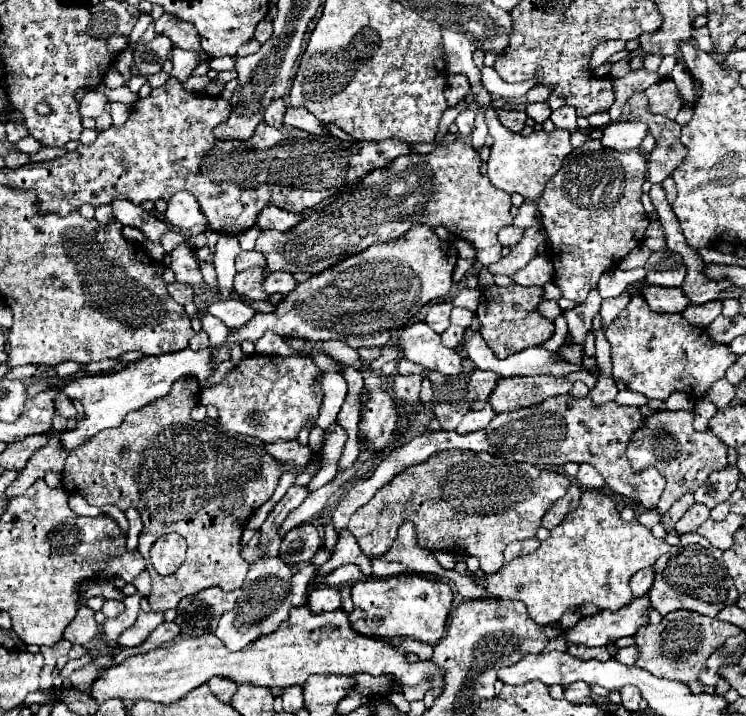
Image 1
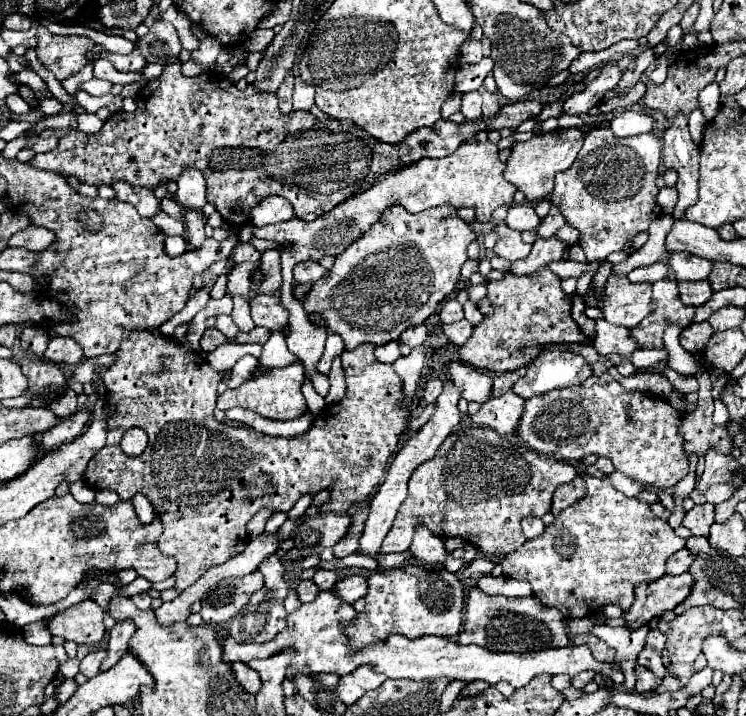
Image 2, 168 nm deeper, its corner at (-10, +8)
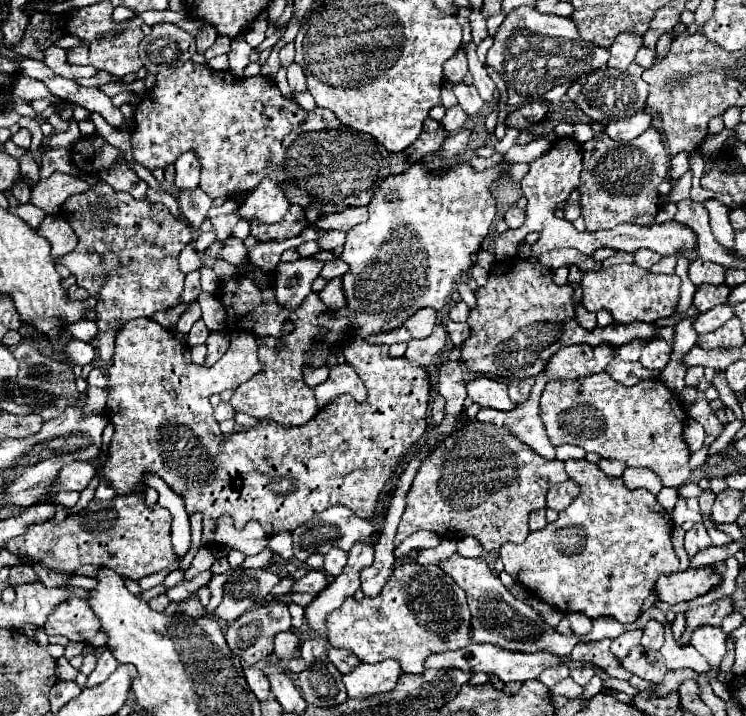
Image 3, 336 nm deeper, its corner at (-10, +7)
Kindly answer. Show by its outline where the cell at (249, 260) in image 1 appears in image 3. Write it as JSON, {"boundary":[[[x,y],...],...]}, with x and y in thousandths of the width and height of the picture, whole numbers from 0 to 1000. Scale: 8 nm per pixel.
{"boundary":[[[306,334],[300,339],[300,351],[298,351],[298,362],[303,362],[311,370],[327,370],[332,365],[332,348],[322,334]]]}

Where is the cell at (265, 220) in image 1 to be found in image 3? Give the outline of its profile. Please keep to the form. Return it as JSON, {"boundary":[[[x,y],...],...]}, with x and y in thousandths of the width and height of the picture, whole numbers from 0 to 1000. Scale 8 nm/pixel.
{"boundary":[[[354,250],[335,267],[330,281],[322,284],[319,297],[330,309],[373,311],[386,289],[389,284],[383,281],[378,264],[365,250]]]}

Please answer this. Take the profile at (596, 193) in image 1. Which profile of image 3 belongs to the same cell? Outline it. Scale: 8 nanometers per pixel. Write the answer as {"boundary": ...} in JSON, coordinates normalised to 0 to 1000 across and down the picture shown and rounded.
{"boundary":[[[869,180],[847,197],[823,197],[812,186],[799,186],[780,203],[783,236],[777,242],[777,297],[786,309],[786,323],[823,320],[842,309],[850,314],[871,314],[882,297],[882,258],[895,247],[898,216],[887,203],[885,186]]]}

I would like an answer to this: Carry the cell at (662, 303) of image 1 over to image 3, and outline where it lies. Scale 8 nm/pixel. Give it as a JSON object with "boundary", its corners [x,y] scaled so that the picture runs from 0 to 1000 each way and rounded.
{"boundary":[[[971,395],[968,398],[941,398],[933,404],[928,426],[938,437],[944,437],[944,434],[952,434],[954,429],[960,429],[965,423],[973,423],[976,412],[979,412],[979,401],[973,401]]]}

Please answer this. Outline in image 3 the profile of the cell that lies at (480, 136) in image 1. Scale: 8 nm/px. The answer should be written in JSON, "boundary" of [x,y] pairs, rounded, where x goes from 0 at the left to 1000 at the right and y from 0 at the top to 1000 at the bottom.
{"boundary":[[[630,57],[630,60],[622,63],[622,71],[625,71],[625,77],[627,77],[627,96],[630,96],[633,108],[635,108],[635,122],[641,124],[643,135],[646,135],[651,144],[657,144],[657,141],[662,138],[665,119],[662,119],[662,113],[657,110],[657,105],[651,102],[649,91],[643,88],[643,82],[641,82],[641,77],[638,77],[638,63]]]}

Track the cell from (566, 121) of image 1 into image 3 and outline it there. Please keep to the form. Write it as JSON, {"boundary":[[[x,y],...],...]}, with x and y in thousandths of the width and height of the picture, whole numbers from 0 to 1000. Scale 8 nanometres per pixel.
{"boundary":[[[847,46],[828,49],[823,63],[818,66],[815,94],[826,94],[826,96],[839,99],[842,91],[850,85],[850,74],[855,71],[855,66],[861,66],[861,52],[858,49],[847,49]]]}

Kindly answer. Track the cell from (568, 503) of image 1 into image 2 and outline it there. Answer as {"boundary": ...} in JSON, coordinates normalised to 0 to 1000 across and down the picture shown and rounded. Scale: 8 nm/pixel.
{"boundary":[[[772,665],[761,676],[748,679],[743,693],[740,693],[740,718],[748,721],[756,709],[761,709],[761,707],[772,704],[775,698],[780,698],[783,690],[786,690],[786,679],[783,679],[783,670],[777,665]]]}

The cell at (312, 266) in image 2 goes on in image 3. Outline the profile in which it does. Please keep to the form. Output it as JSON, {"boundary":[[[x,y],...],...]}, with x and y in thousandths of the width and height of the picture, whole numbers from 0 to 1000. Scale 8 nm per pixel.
{"boundary":[[[448,362],[448,365],[434,367],[434,373],[429,378],[429,387],[448,390],[448,387],[458,387],[464,378],[466,378],[466,370],[461,365],[456,365],[456,362]]]}

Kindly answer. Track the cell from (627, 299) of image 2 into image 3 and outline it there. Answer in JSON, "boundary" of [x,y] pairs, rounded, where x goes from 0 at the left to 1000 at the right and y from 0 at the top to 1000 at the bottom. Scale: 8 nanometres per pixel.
{"boundary":[[[823,370],[818,376],[780,381],[780,426],[788,434],[812,432],[820,437],[826,451],[879,451],[887,443],[898,443],[912,415],[909,384],[874,384],[866,376],[847,370]]]}

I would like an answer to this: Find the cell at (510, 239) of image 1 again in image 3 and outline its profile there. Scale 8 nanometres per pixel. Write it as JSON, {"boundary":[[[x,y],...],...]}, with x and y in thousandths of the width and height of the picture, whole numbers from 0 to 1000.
{"boundary":[[[686,286],[681,295],[678,295],[678,300],[676,300],[676,309],[681,311],[681,317],[684,320],[694,320],[700,311],[702,311],[702,292],[697,292],[694,286]]]}

